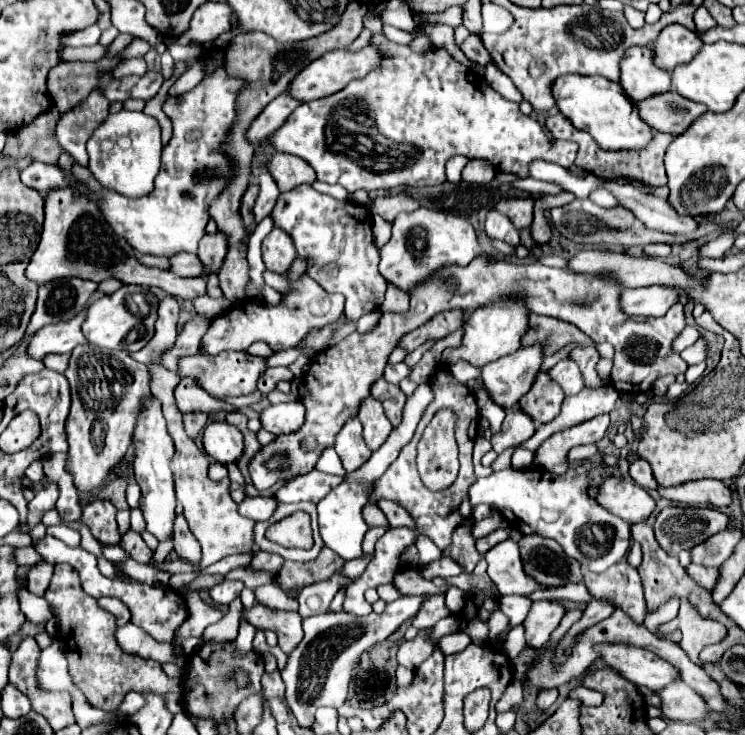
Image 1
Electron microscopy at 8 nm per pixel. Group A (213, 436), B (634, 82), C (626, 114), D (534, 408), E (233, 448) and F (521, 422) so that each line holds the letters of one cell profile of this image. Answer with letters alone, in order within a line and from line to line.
A E
B
C
D
F

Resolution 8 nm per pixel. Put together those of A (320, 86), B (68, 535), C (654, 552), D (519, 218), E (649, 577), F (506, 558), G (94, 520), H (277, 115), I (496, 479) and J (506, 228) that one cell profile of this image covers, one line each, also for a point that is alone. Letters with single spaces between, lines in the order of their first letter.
A
B
C E
D
F
G
H
I
J

